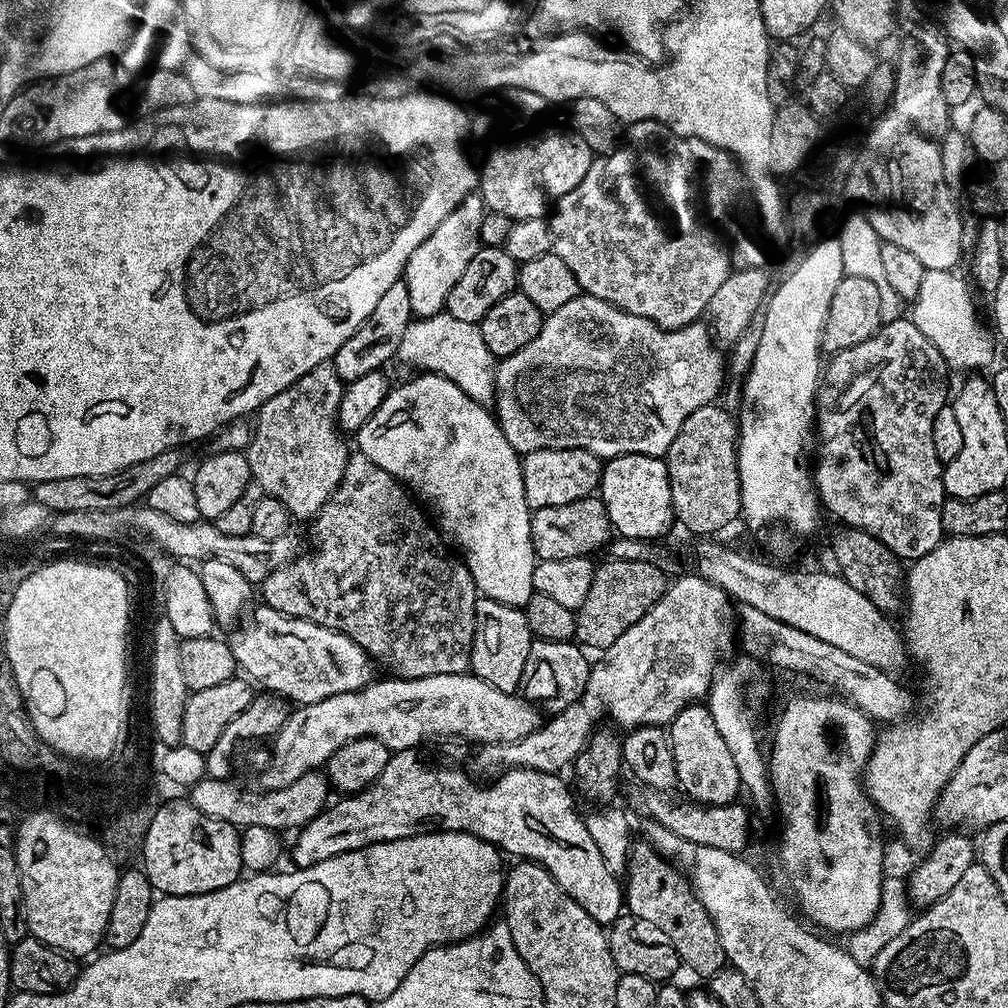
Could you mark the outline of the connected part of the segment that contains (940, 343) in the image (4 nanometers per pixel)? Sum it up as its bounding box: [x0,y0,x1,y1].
[910,269,994,370]

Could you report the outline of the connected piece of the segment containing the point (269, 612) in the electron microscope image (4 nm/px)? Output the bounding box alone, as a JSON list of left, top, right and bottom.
[230,606,373,706]

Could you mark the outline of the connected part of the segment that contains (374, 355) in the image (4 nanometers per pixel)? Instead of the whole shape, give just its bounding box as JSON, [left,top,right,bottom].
[330,279,413,382]

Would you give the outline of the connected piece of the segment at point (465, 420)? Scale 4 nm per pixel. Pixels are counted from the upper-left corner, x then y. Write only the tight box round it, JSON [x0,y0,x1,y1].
[354,376,538,608]

